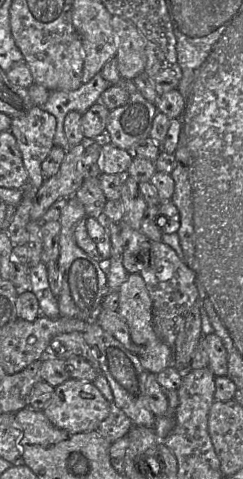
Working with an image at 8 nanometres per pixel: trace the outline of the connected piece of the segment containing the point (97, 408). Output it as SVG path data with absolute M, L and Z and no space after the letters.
M68 379L54 388L53 395L43 409L43 414L57 428L70 433L97 431L110 412L110 403L94 383Z

